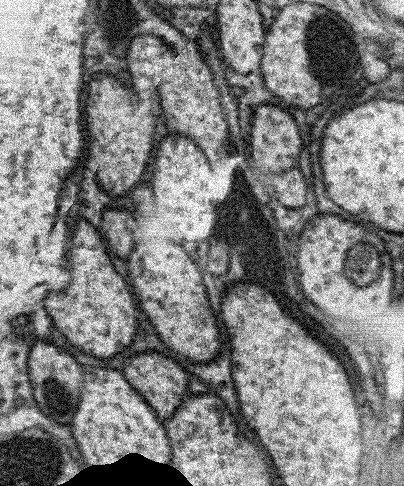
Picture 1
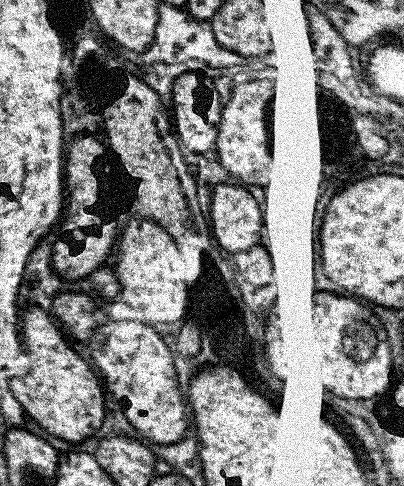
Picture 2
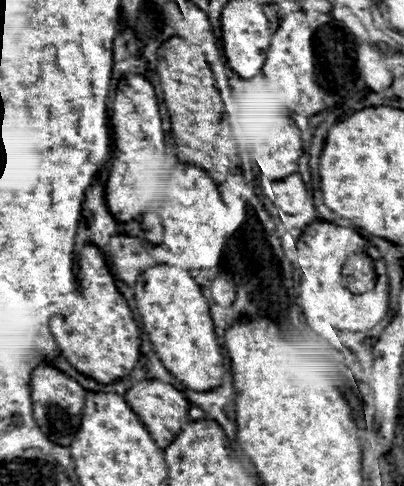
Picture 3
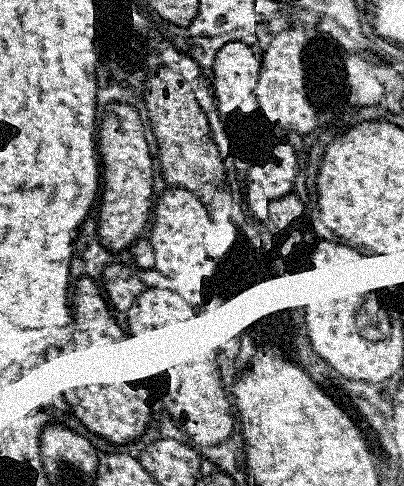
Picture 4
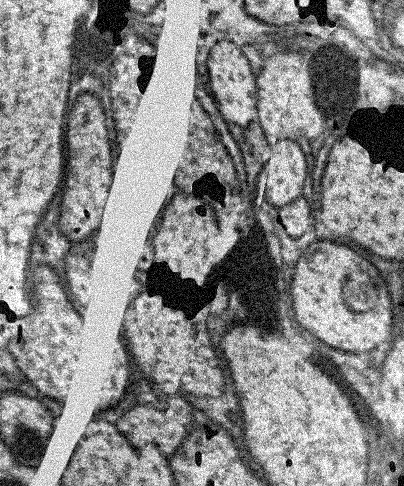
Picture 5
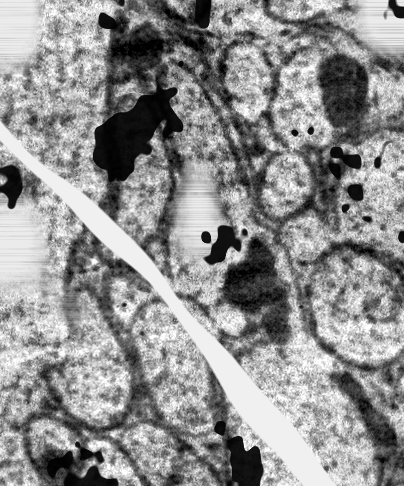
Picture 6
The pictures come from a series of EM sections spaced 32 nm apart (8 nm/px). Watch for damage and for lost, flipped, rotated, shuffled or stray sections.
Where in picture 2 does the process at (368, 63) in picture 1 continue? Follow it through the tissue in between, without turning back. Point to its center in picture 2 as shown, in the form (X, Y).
(375, 146)

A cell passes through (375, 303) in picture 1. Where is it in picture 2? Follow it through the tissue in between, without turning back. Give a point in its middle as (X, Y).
(321, 325)

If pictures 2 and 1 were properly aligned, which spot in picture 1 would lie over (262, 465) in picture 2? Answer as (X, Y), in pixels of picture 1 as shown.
(294, 389)

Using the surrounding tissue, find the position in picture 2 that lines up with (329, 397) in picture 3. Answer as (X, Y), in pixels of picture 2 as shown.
(335, 445)

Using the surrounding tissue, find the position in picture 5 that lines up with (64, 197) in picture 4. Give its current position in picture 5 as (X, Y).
(28, 180)

